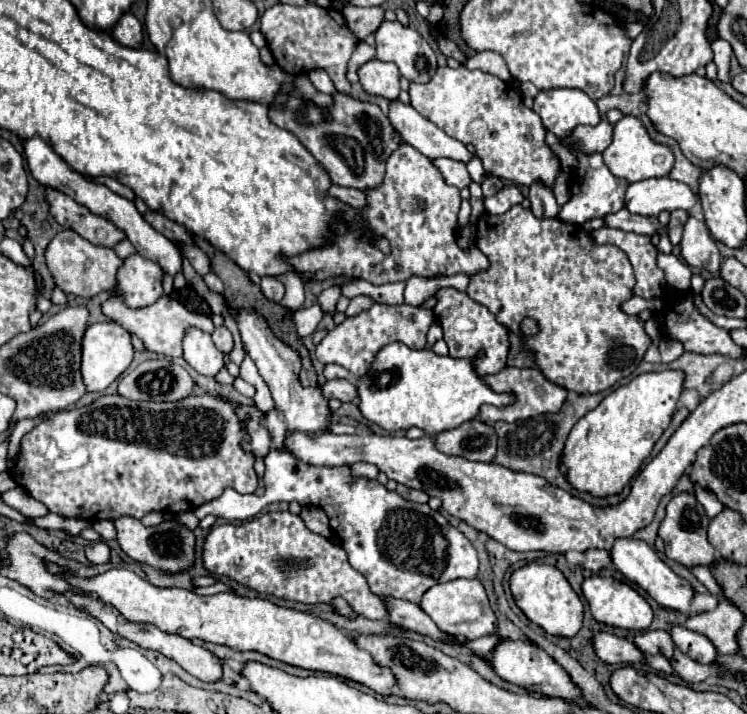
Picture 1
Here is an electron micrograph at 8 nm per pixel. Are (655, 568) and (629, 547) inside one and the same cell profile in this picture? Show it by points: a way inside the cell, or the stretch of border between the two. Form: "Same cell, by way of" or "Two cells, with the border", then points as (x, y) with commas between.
Same cell, by way of (643, 555)

